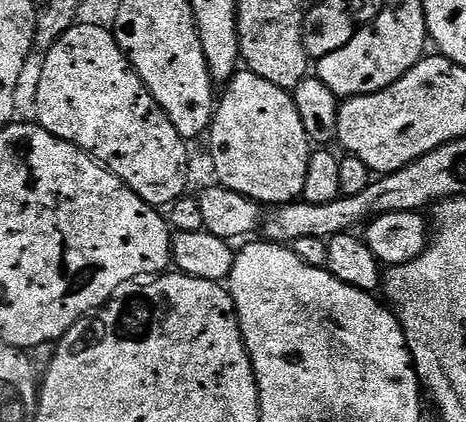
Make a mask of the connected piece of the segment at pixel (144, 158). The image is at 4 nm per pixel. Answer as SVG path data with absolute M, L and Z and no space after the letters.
M79 23L71 27L69 33L65 33L65 37L61 37L61 41L57 41L52 47L46 48L46 57L44 68L41 74L41 83L38 86L37 97L37 122L39 126L44 127L46 131L53 137L63 139L66 143L73 143L76 147L88 153L94 153L100 160L109 162L109 169L126 187L133 189L145 202L156 209L166 208L168 205L175 204L182 199L187 187L187 147L188 144L180 139L177 129L169 121L169 117L157 105L157 101L149 93L149 89L141 81L141 77L131 68L131 63L124 55L123 50L117 45L114 34L108 28L98 27L97 25L89 25Z

